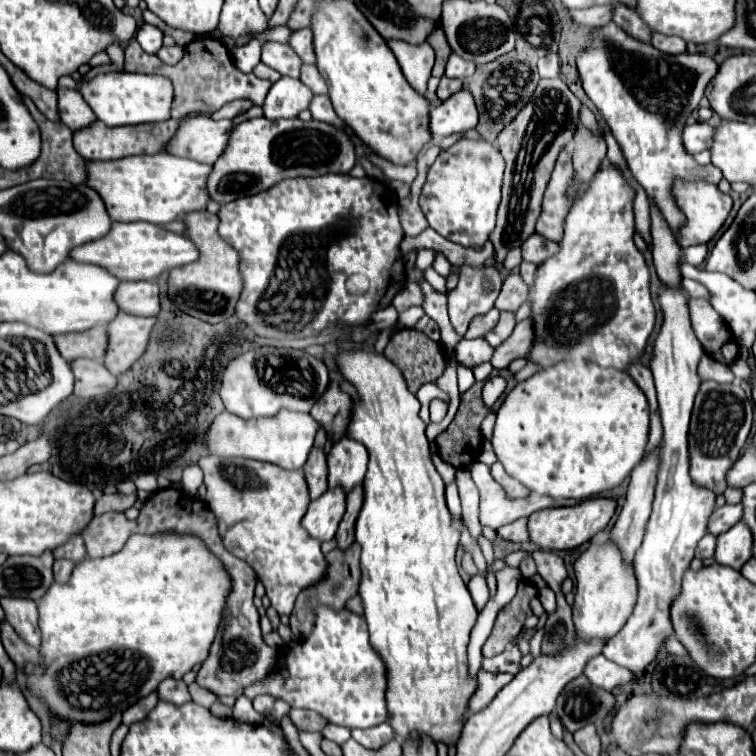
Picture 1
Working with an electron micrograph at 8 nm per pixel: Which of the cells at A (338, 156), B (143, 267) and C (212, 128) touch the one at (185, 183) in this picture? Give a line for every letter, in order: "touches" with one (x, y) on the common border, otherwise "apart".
A: touches (206, 184)
B: touches (138, 221)
C: touches (190, 158)

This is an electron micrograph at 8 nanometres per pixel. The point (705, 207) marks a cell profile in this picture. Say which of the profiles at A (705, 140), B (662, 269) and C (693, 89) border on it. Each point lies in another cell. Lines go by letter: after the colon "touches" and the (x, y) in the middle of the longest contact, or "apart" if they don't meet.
A: apart
B: touches (678, 243)
C: touches (675, 202)

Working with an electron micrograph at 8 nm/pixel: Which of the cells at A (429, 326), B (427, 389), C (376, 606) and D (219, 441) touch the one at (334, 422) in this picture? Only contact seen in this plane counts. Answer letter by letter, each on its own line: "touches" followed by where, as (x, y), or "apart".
A: apart
B: apart
C: touches (349, 416)
D: touches (314, 419)

